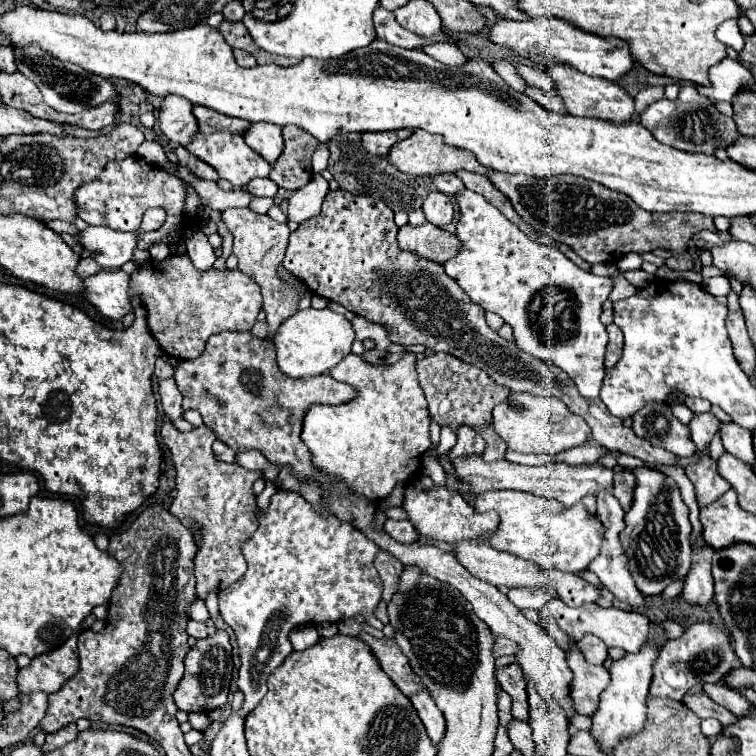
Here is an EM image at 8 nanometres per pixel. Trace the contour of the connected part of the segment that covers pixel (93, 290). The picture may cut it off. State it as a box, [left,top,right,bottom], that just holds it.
[84,270,132,320]

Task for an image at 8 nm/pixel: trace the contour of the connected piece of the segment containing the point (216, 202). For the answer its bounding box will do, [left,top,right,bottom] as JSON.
[174,164,254,212]

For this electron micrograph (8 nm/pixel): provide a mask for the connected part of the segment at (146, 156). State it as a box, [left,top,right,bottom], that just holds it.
[138,142,172,168]

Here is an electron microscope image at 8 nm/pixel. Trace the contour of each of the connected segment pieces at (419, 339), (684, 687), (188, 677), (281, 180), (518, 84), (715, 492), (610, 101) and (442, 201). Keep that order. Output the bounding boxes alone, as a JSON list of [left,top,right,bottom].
[[286,190,676,466],[650,622,734,700],[174,632,232,712],[270,126,320,190],[496,60,526,92],[684,448,730,506],[548,64,634,122],[422,190,454,226]]

